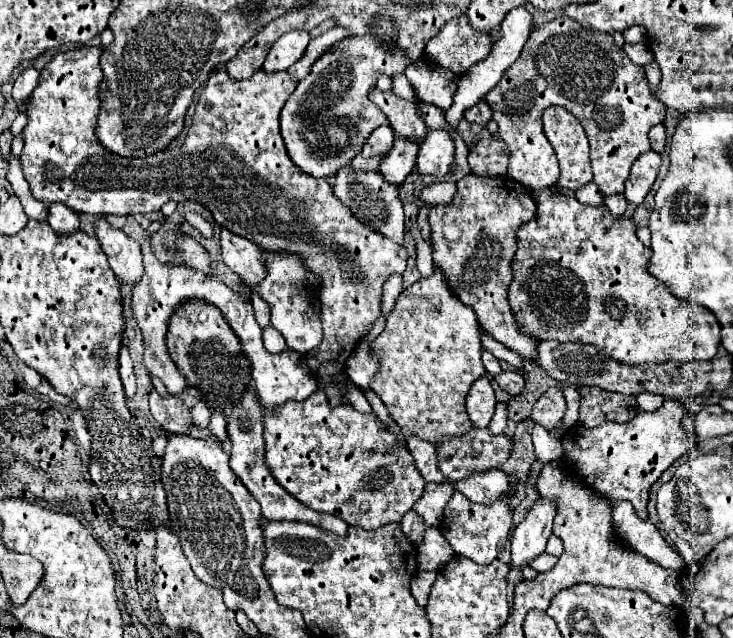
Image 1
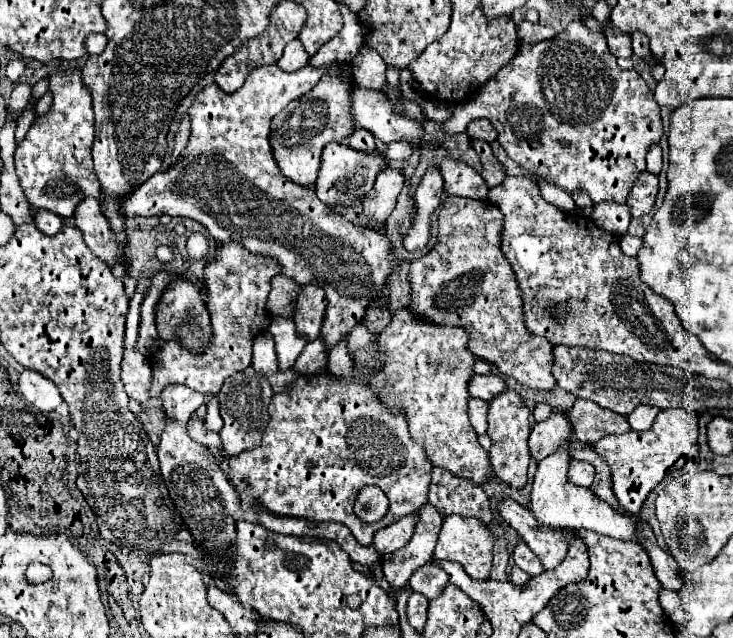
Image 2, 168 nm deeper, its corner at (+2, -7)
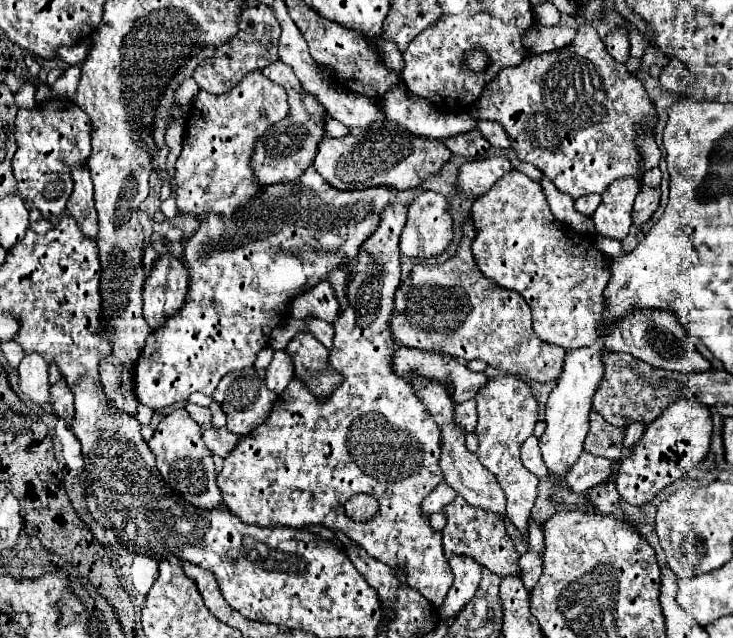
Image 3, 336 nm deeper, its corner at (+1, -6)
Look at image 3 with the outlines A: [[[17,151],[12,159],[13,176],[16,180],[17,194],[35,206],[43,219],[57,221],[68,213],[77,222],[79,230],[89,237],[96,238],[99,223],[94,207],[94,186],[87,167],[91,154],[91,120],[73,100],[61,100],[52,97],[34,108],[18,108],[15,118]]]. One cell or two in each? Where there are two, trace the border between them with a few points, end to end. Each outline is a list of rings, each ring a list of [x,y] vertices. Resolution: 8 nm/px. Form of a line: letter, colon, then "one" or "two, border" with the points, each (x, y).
A: two, border (85, 164), (78, 163), (70, 167), (72, 188), (65, 204), (66, 212)

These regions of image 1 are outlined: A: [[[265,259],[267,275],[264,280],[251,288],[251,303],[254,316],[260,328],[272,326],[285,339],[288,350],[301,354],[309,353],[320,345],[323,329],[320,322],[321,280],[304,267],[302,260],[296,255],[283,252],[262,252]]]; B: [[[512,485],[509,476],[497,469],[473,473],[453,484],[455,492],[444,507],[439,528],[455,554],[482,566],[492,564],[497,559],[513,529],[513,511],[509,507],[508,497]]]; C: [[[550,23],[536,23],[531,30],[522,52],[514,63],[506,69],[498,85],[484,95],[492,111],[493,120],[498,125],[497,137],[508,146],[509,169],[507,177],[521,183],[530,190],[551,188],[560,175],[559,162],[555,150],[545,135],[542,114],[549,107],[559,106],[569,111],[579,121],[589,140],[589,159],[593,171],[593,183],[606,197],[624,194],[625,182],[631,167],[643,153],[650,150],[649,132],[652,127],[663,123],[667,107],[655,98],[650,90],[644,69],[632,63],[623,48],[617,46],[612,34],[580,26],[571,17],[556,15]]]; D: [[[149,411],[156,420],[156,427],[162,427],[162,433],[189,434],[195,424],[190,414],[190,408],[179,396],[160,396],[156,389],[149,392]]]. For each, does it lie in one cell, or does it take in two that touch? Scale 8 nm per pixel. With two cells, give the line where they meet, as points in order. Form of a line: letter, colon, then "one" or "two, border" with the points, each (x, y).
A: two, border (251, 292), (255, 291), (269, 306), (270, 325)
B: two, border (455, 491), (458, 490), (473, 502), (483, 504), (491, 503), (503, 496), (507, 497)
C: one
D: one

